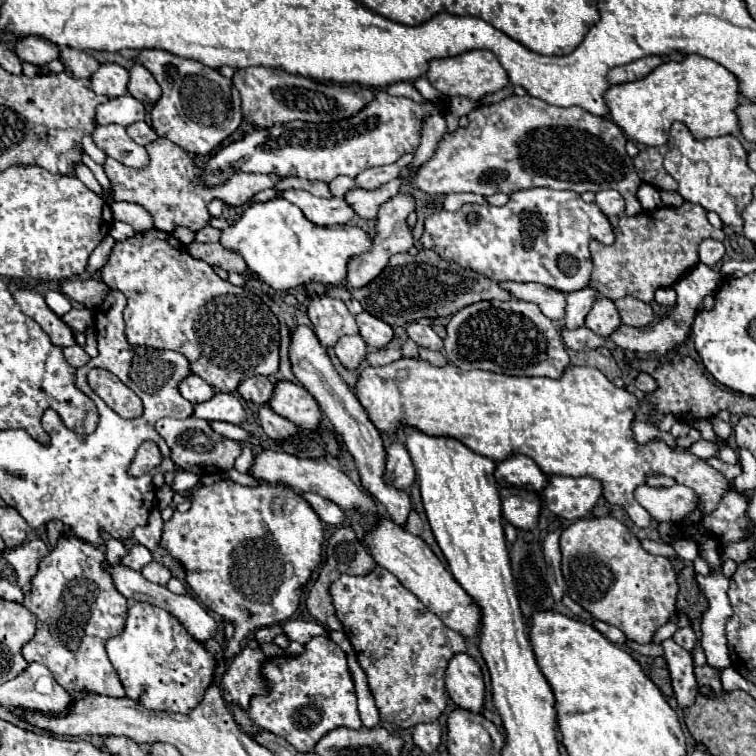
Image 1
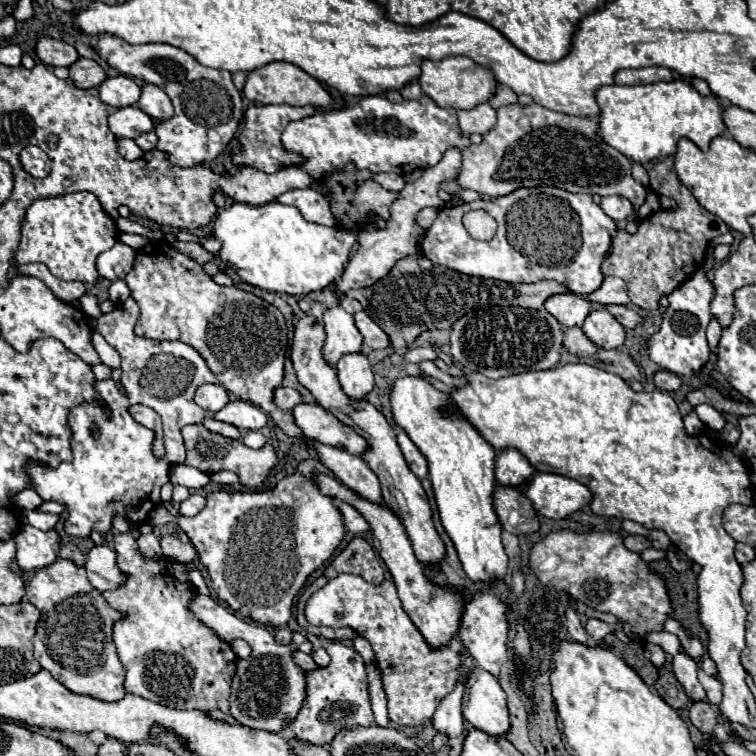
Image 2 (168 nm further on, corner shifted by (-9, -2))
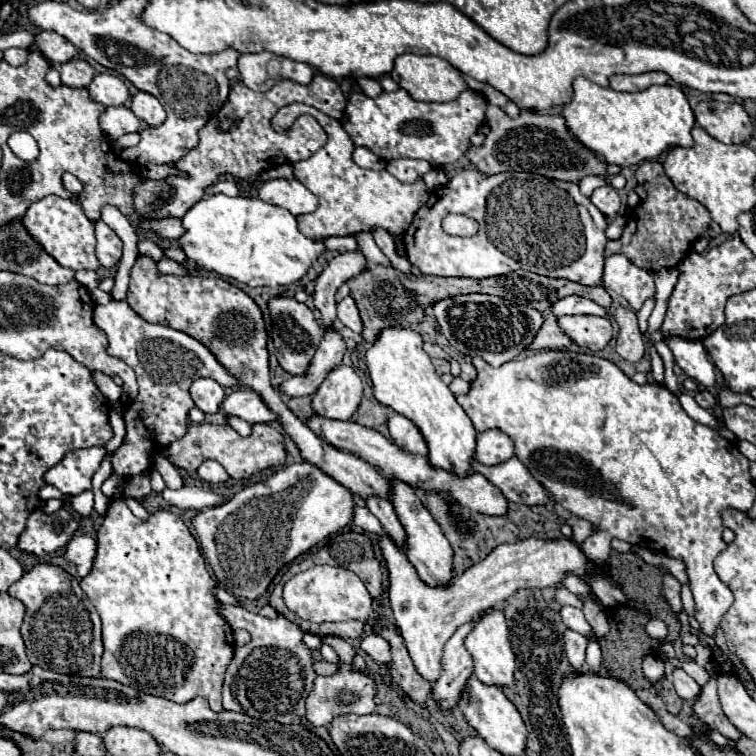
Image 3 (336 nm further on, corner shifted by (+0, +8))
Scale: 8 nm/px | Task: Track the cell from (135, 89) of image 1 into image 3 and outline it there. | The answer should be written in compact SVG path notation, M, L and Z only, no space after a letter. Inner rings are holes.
M137 93L133 97L133 105L131 111L149 127L159 127L165 121L165 109L163 105L151 97L149 93Z

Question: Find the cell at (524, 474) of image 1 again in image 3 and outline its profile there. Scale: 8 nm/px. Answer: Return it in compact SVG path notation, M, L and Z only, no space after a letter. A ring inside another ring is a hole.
M497 429L477 433L475 459L483 465L499 465L513 457L513 441Z

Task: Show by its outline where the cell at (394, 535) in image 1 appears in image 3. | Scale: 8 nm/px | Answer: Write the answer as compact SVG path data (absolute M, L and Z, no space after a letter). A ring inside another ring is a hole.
M489 609L475 621L475 629L467 637L467 649L473 655L475 661L475 677L485 685L495 687L513 687L513 671L515 671L515 653L511 649L507 623L503 617L503 611Z

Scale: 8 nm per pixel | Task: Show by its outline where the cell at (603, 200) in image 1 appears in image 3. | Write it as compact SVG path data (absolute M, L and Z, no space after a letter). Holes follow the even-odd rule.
M603 185L599 189L593 191L591 195L591 203L607 217L613 217L619 213L621 209L621 201L619 201L619 195L617 191L611 187L611 185Z

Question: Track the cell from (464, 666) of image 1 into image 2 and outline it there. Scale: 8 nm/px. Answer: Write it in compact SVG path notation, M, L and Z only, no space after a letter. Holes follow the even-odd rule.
M476 667L466 681L462 713L472 727L488 735L504 735L510 727L506 693L494 675L480 667Z

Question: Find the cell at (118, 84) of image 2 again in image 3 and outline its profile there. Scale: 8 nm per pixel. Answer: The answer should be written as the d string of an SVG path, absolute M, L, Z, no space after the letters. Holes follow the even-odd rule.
M109 73L95 75L95 79L87 87L87 91L95 103L101 103L105 107L111 107L111 105L119 107L119 105L125 105L129 99L129 91L127 91L125 83Z

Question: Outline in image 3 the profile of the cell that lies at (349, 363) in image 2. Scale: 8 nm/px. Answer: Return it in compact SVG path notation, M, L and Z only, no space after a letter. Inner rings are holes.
M339 365L325 377L311 399L311 407L319 417L349 421L357 411L361 397L363 385L359 375L351 367Z

